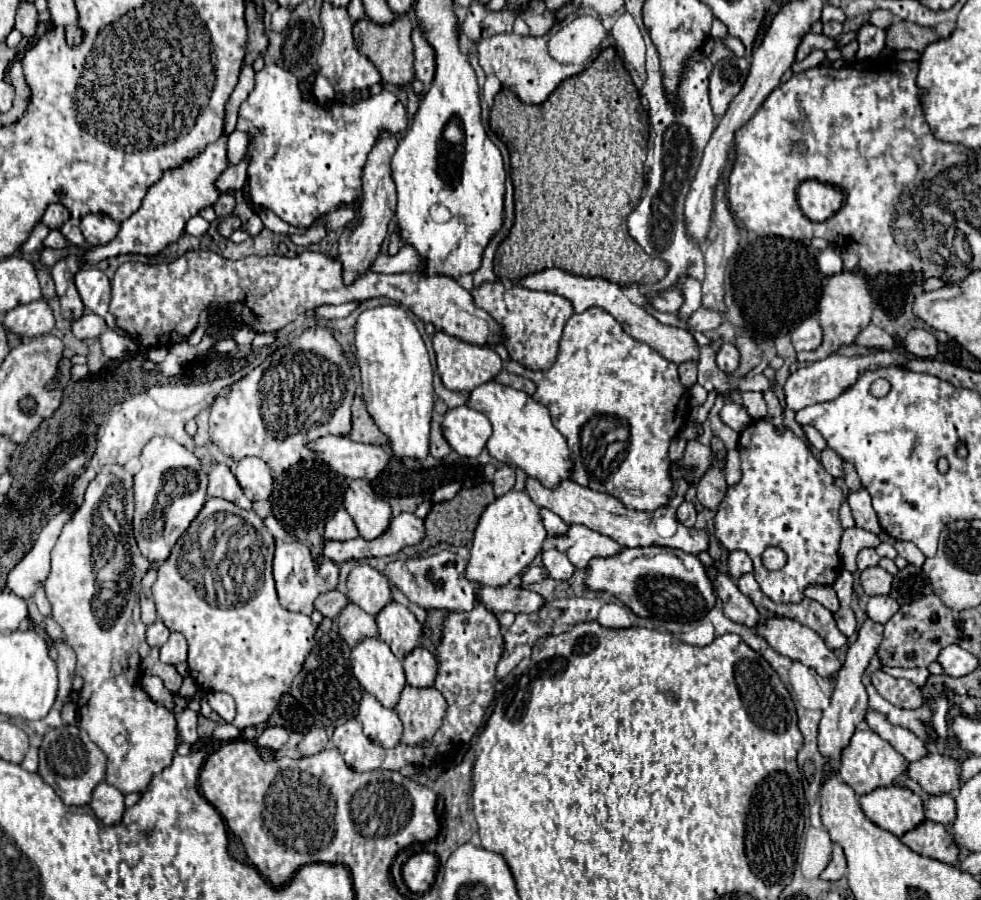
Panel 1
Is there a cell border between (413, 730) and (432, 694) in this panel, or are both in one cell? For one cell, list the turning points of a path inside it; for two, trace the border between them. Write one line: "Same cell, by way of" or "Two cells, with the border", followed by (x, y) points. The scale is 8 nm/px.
Same cell, by way of (420, 707)

